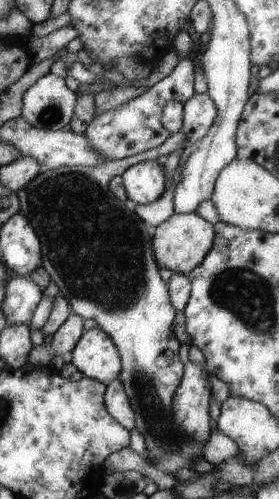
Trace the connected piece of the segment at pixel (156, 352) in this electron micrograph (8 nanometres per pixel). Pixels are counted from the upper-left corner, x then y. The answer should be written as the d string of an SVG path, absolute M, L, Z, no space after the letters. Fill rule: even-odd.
M177 131L176 133L169 135L161 145L147 149L147 151L141 151L133 155L123 157L121 159L113 159L111 161L103 162L91 167L87 166L59 166L56 168L42 168L33 179L29 180L27 185L24 185L19 191L16 191L18 197L19 207L18 212L25 217L29 222L29 225L33 228L35 235L40 243L40 266L47 272L50 280L55 283L58 287L59 294L61 297L67 300L71 313L78 315L80 318L93 319L99 329L102 329L115 344L120 357L120 372L118 380L122 383L125 395L128 397L131 409L134 413L134 428L141 434L144 439L145 449L148 453L147 458L153 464L153 466L159 471L164 471L172 475L174 471L178 469L192 469L192 461L195 458L200 457L201 446L203 444L195 443L193 440L188 438L180 427L174 422L171 413L171 400L174 391L177 389L179 382L181 381L183 364L178 356L179 342L175 338L173 331L171 330L171 323L173 323L173 315L175 310L170 304L168 289L166 284L161 278L159 278L159 267L156 264L154 255L151 249L151 229L147 227L146 223L133 211L129 211L125 208L122 201L116 199L116 197L109 191L108 183L112 177L117 175L121 176L122 173L128 167L144 160L156 160L159 157L165 157L167 154L175 151L176 149L182 149L185 135L183 132Z

